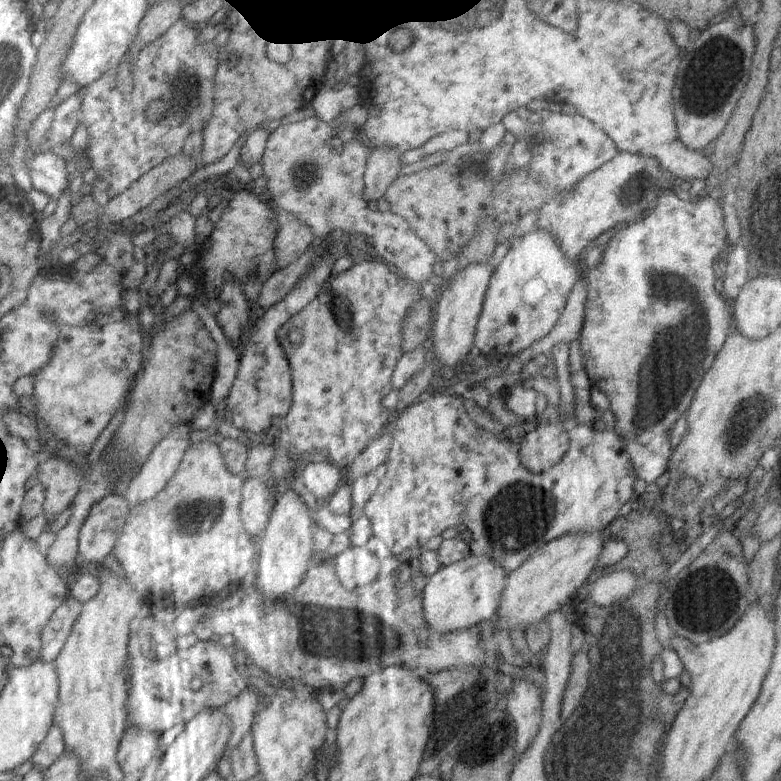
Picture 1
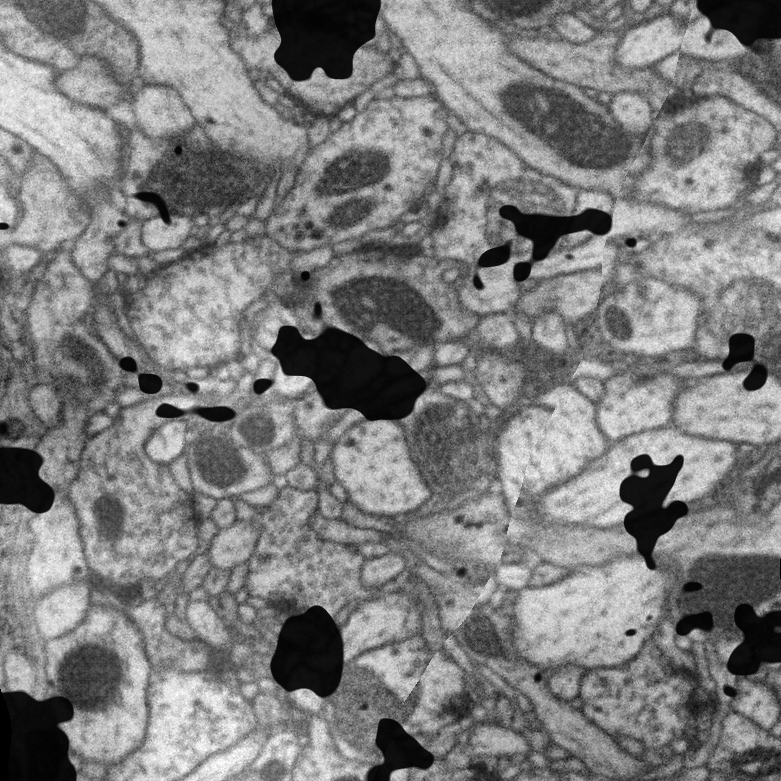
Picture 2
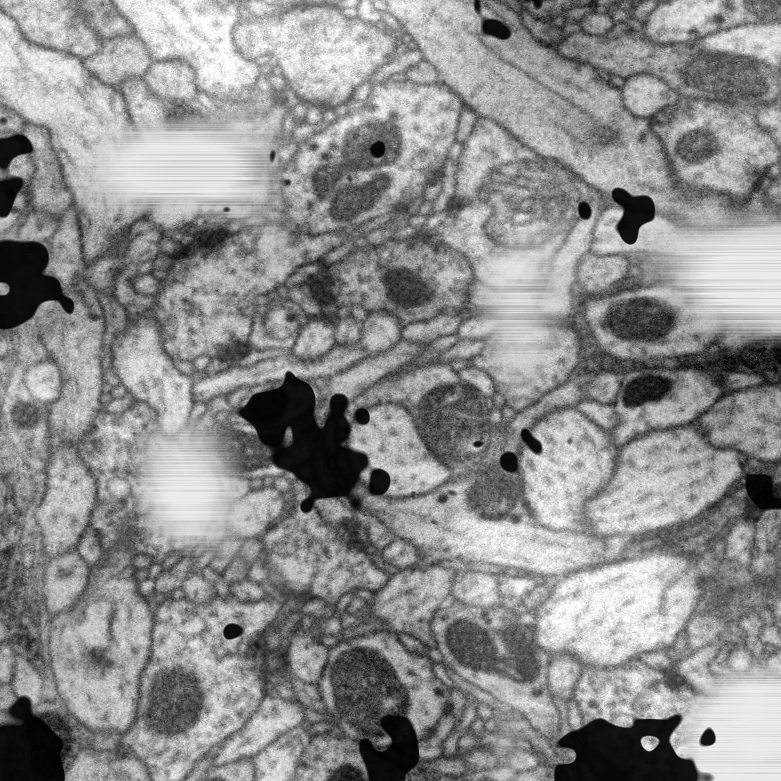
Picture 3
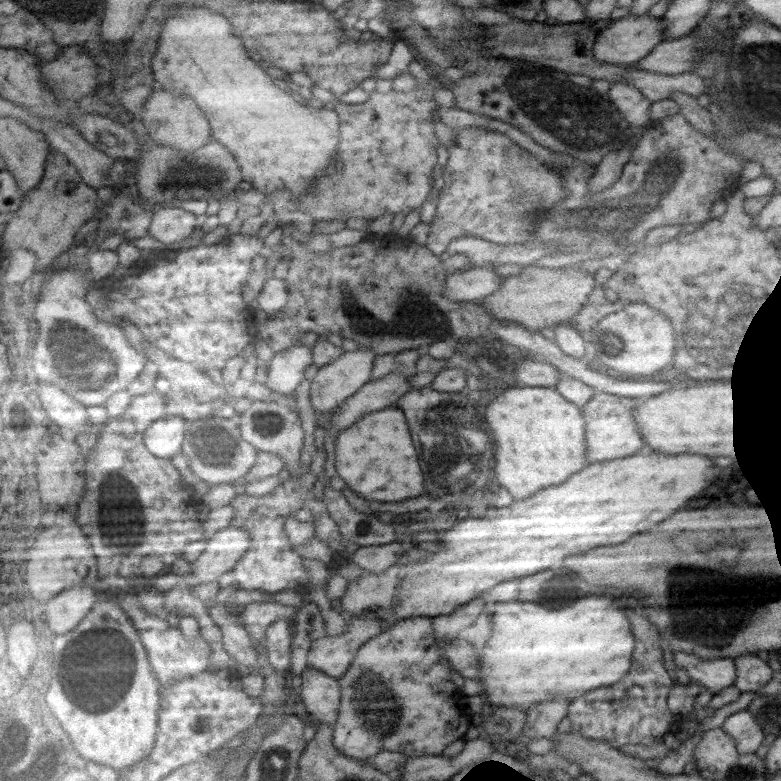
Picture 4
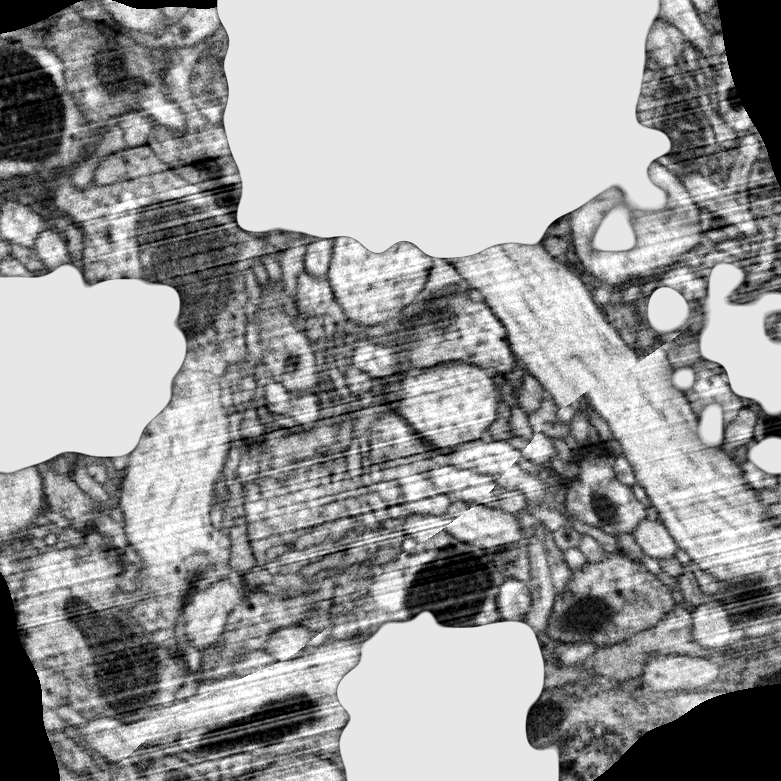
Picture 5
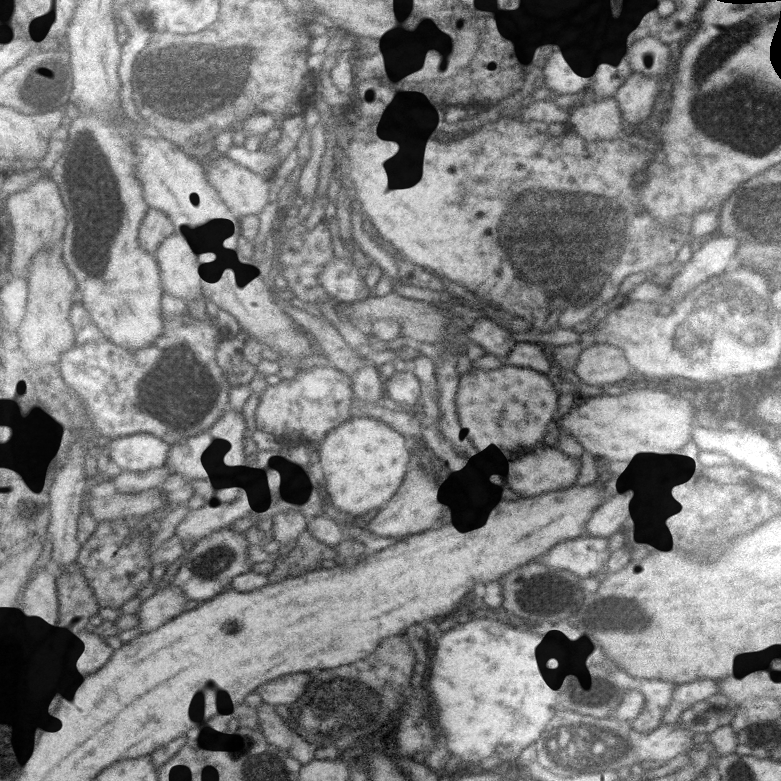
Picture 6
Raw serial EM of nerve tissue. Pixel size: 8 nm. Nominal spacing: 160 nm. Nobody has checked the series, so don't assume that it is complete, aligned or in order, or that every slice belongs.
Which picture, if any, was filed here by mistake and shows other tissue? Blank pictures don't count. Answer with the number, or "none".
1

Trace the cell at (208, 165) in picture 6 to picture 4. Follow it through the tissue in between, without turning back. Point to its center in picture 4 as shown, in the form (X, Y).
(173, 120)

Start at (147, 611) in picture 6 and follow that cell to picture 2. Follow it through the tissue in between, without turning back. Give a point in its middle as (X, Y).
(233, 546)

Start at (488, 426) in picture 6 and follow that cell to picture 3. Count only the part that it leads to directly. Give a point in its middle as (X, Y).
(566, 460)

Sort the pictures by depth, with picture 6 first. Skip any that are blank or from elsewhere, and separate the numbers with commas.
6, 5, 4, 2, 3

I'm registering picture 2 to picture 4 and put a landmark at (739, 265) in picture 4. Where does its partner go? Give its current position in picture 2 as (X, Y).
(745, 252)

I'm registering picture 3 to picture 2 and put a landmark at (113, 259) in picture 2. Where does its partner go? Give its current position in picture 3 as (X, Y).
(119, 246)

